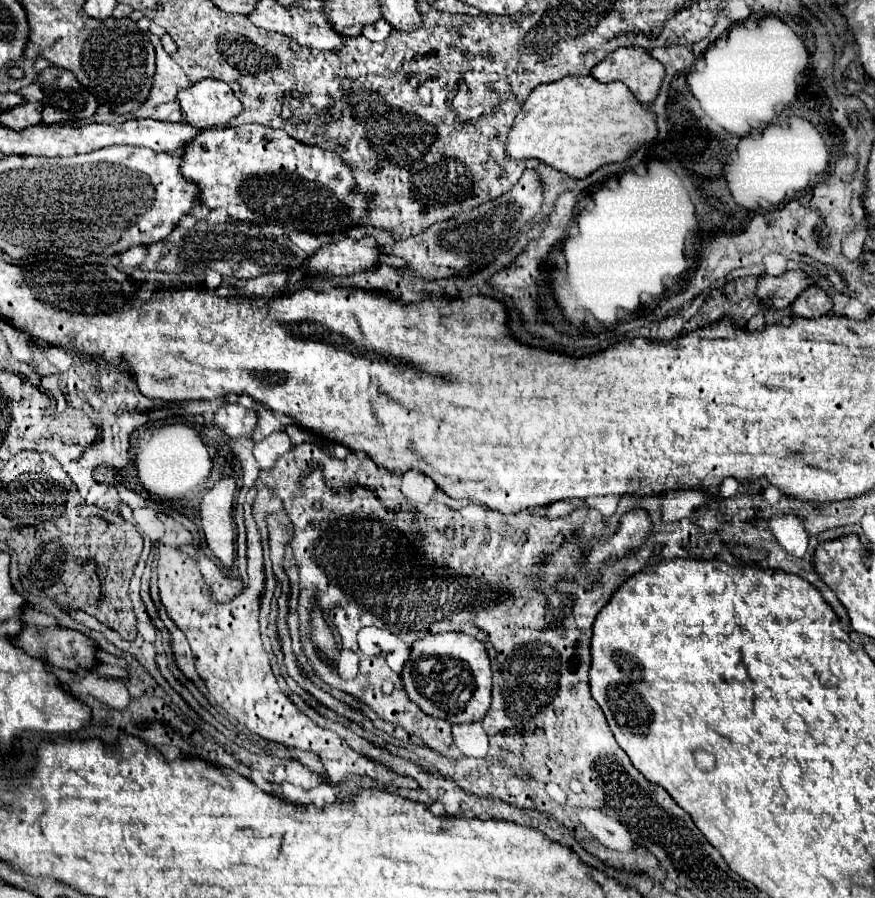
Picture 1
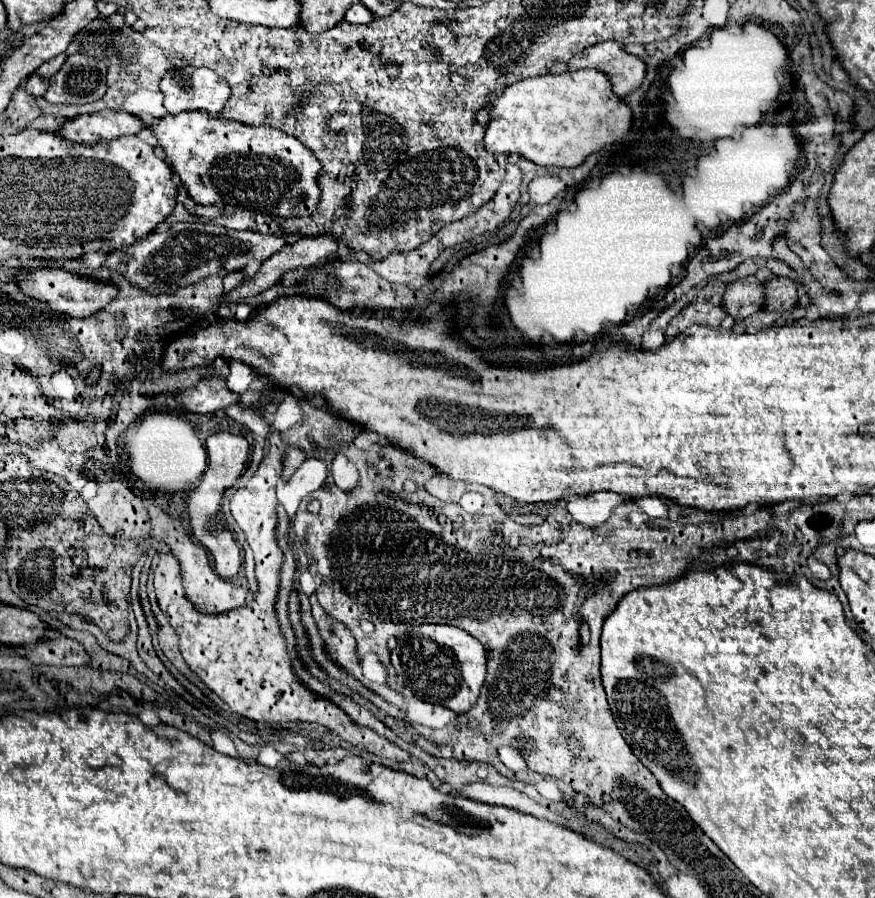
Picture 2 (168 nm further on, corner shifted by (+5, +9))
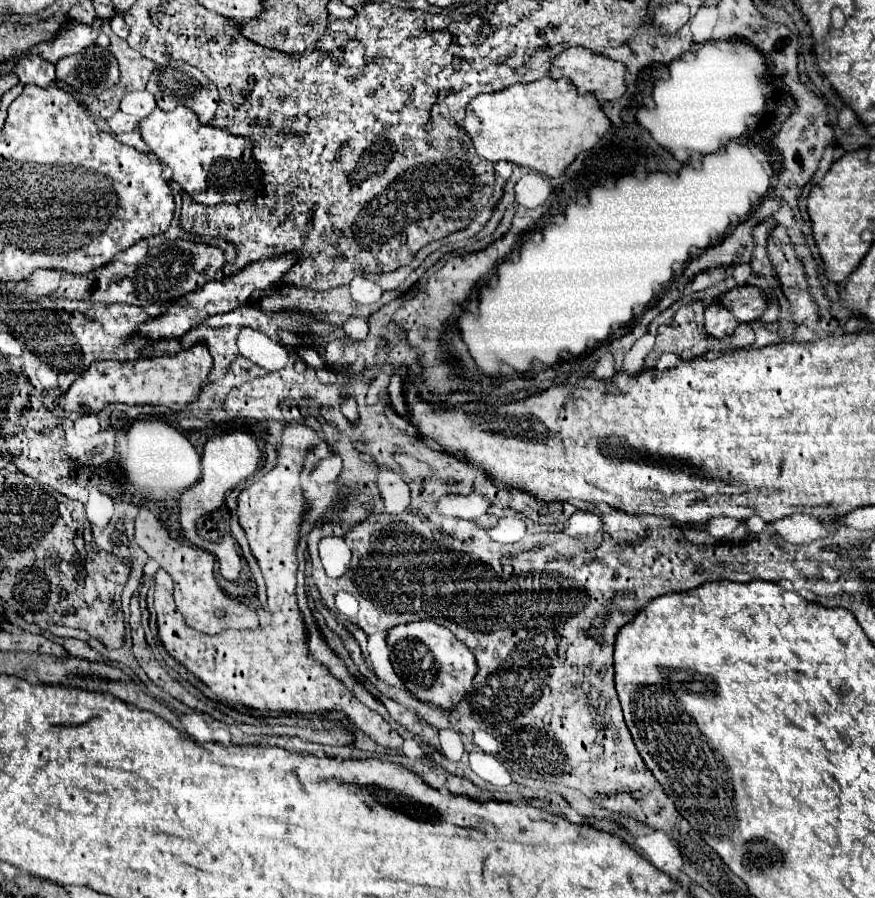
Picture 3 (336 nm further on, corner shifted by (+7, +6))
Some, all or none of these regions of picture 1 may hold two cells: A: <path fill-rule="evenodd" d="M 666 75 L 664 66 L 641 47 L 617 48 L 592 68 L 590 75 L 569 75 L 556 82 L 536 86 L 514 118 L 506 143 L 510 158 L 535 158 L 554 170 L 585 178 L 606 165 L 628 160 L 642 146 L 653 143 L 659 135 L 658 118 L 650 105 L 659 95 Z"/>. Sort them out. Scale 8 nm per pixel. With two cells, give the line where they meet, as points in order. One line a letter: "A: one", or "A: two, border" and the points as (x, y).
A: two, border (590, 75), (598, 81), (620, 81), (638, 101), (648, 106)

